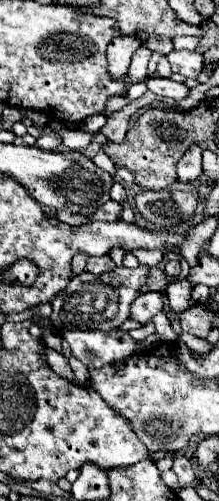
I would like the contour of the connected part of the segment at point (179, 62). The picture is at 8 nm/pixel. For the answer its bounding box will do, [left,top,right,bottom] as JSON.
[167,50,203,78]

